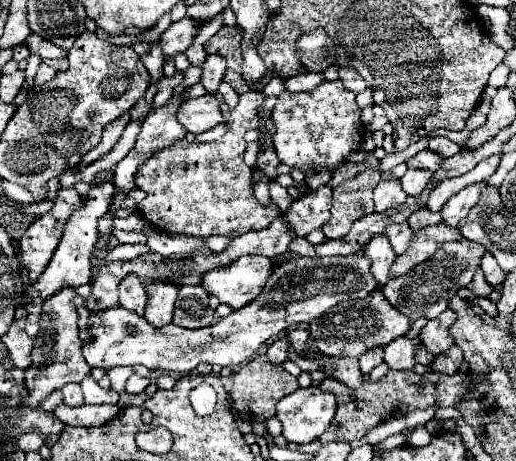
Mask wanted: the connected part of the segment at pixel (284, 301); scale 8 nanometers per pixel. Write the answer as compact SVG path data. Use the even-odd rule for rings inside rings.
M339 255L339 257L317 257L317 259L297 257L293 261L285 261L285 263L275 267L275 271L269 277L265 289L261 291L261 295L253 303L229 313L227 317L223 317L213 327L183 329L183 327L175 327L173 323L169 323L169 325L157 329L157 327L151 327L145 317L133 315L131 311L125 311L123 307L107 309L101 315L93 313L89 317L89 331L93 335L93 341L83 345L83 355L89 361L89 367L103 367L105 371L109 371L113 367L119 367L119 365L131 365L131 367L145 365L147 369L181 371L181 373L193 371L199 363L235 367L235 365L241 365L241 363L253 359L257 355L259 347L265 341L269 341L271 337L277 337L289 325L293 325L293 323L311 323L313 319L323 315L327 309L337 305L339 301L365 299L367 295L371 295L377 289L379 289L379 283L375 281L375 277L371 273L371 263L369 263L367 255Z

